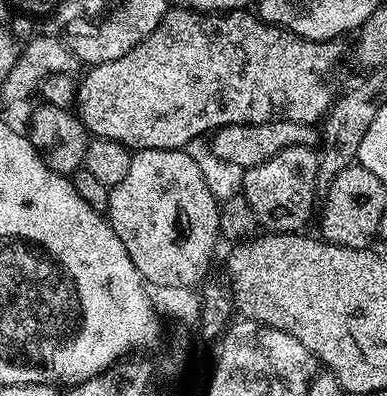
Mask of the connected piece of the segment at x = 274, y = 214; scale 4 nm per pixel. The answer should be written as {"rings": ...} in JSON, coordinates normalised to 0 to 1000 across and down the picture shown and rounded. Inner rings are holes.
{"rings":[[[775,369],[729,379],[667,419],[628,427],[625,492],[636,510],[646,510],[646,530],[656,530],[664,568],[703,591],[773,588],[783,578],[775,573],[811,540],[811,518],[822,505],[817,442],[824,427],[827,396],[819,381],[809,371]]]}

